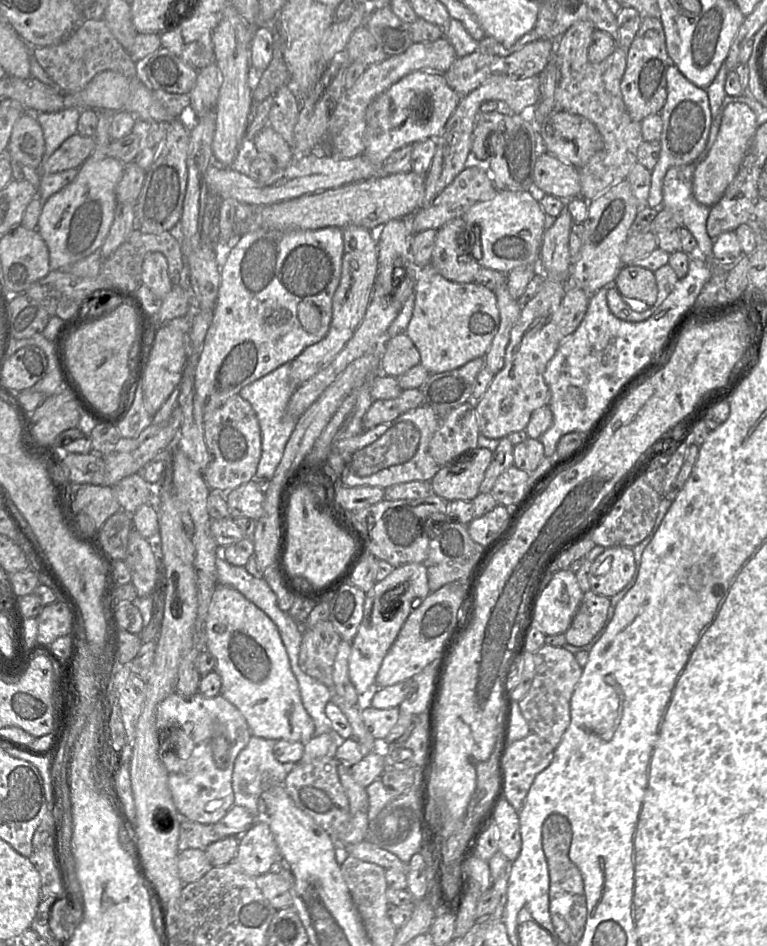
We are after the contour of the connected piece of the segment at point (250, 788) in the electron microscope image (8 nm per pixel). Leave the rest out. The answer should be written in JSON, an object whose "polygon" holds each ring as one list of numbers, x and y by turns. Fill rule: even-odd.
{"polygon":[[251,736,249,743,239,753,234,764,234,770,232,775,232,787,235,802,234,804,246,808,256,817,256,819,263,819,262,817,259,817,258,811,258,802,261,794,272,786,283,785,287,774,295,765,295,763,280,763,278,760,275,759,273,755,273,746,275,745,276,741,277,740,274,739]]}

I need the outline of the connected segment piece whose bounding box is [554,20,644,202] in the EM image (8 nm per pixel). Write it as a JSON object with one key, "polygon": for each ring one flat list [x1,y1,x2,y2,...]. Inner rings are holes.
{"polygon":[[588,20,573,23,555,44,554,54,559,69,559,83,556,88,556,106,571,114,580,115,590,120,601,134,604,147,596,152,589,161,579,169,581,194,580,197,588,202,605,192,610,187,627,178,632,167,637,162,637,151,644,141,641,124,628,113,622,99,620,84,626,69,627,51,616,48,606,59,599,63,592,63,588,59,588,49,595,26]]}

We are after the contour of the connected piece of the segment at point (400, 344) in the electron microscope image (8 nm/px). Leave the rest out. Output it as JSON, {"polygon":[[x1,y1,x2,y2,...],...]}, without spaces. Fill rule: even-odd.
{"polygon":[[405,333,397,334,386,342,380,360,383,375,398,377,418,364,420,353]]}

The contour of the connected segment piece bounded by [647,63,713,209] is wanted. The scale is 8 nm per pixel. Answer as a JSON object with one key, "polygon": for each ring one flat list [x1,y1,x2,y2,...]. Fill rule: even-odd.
{"polygon":[[673,63,668,68,666,79,667,98,659,112,663,124,659,140,660,156,651,171,651,185,647,199,647,204,653,209,659,209,663,204,663,180,668,170,696,160,706,146,713,122,706,89,690,82]]}

